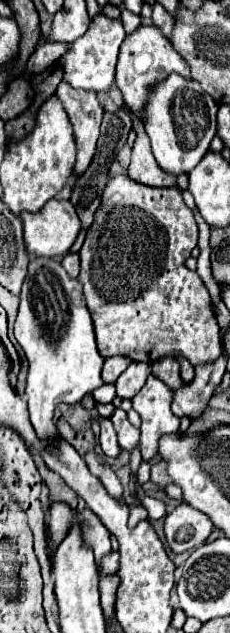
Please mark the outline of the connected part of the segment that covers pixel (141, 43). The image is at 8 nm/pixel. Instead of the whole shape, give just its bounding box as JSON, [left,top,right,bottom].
[116,25,190,121]

